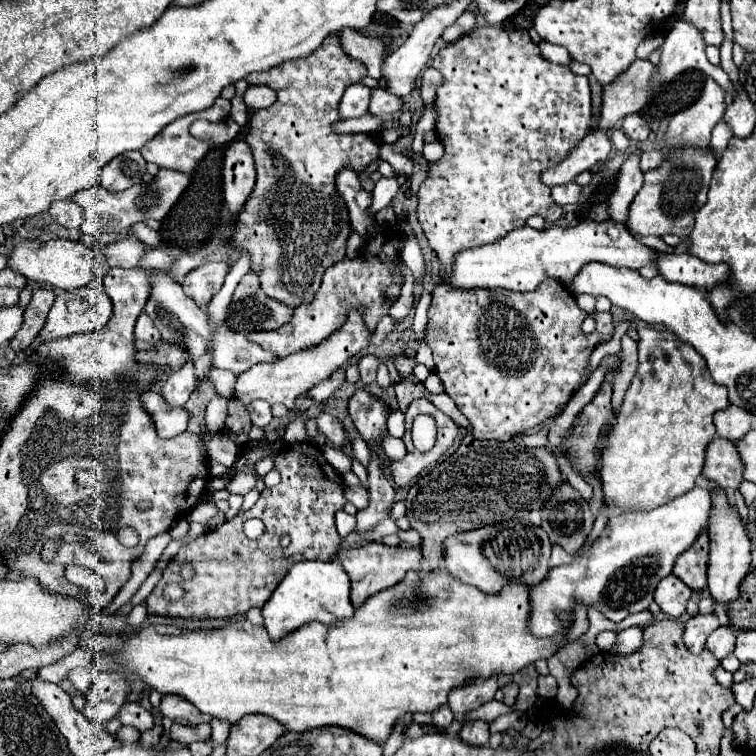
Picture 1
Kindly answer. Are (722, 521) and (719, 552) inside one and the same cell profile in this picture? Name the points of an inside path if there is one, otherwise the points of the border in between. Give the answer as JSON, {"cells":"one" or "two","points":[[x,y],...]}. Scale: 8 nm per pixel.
{"cells":"one","points":[[723,537]]}

